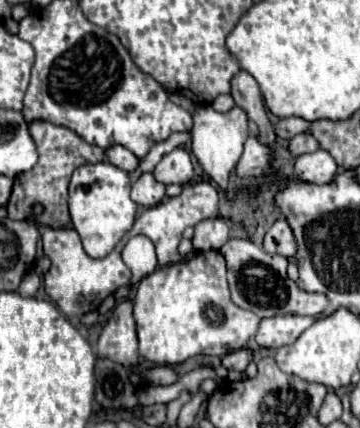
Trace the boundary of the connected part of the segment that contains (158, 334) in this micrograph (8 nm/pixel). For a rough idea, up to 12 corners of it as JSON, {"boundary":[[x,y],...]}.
{"boundary":[[225,258],[145,276],[133,314],[157,366],[241,350],[261,318],[229,300]]}

